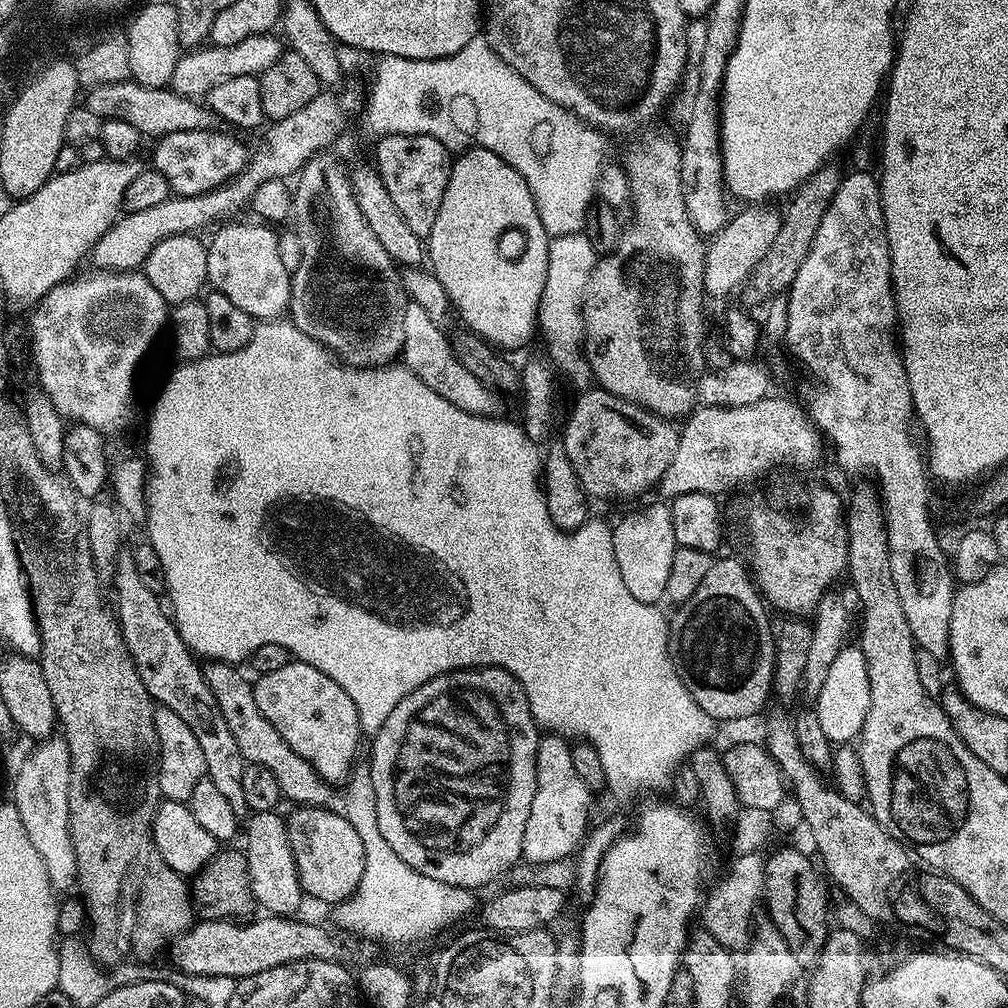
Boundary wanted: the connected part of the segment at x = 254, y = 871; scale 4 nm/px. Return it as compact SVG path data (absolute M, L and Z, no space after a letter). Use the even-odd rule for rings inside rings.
M279 811L253 812L247 817L248 825L243 825L242 851L250 870L250 890L256 904L264 907L265 913L274 916L291 917L300 908L302 893L300 879L292 864L292 851L288 845L288 826L285 817Z

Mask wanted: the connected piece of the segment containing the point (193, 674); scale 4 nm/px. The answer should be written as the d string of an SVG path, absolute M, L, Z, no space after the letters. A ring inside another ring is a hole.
M131 547L120 548L112 582L115 602L113 605L120 624L120 633L143 686L157 705L173 710L174 714L190 727L198 746L202 747L207 779L223 794L232 812L238 816L247 815L249 811L242 789L242 770L246 762L241 758L234 734L230 733L228 723L221 716L201 665L186 647L172 618L165 609L162 610L159 595L143 585L138 570L134 567Z

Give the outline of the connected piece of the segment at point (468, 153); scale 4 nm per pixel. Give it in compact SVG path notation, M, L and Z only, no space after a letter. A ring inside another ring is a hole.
M475 146L461 151L453 159L450 182L446 182L446 194L442 194L442 206L438 206L438 218L434 218L434 230L430 230L430 234L426 238L426 260L429 265L432 263L430 265L431 273L442 284L455 315L458 314L464 319L463 327L467 331L475 332L477 336L484 339L486 344L491 344L497 350L520 348L531 338L532 331L535 333L538 328L539 302L542 298L543 287L546 286L549 239L548 232L542 226L542 218L538 218L538 206L534 206L530 186L526 186L526 178L522 178L522 174L518 174L518 170L514 170L514 166L502 162L502 158L498 158L498 154Z

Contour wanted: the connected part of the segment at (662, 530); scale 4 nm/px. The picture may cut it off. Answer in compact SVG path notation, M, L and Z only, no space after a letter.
M657 500L628 513L612 528L615 561L621 571L622 582L634 598L643 604L657 605L667 595L666 583L670 578L670 567L678 547L674 538L672 509Z

